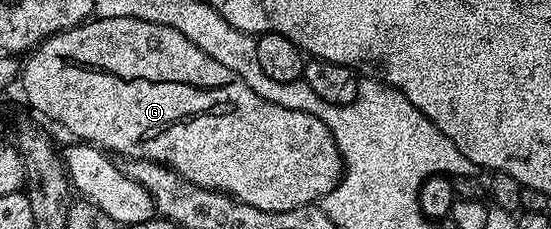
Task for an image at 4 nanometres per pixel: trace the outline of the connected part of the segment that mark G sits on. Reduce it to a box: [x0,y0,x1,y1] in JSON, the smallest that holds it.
[20,17,342,211]

